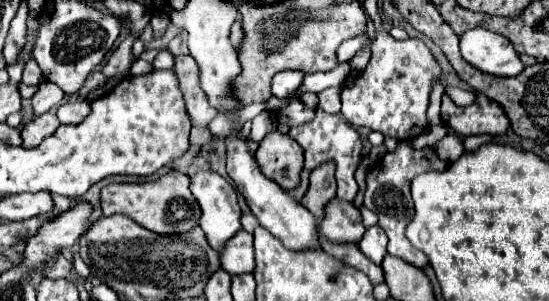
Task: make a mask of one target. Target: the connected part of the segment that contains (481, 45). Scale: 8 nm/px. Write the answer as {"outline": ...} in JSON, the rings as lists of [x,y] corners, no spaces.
{"outline":[[[476,27],[464,33],[460,37],[460,51],[470,65],[490,75],[510,77],[524,69],[524,63],[520,61],[512,43],[504,35],[484,27]]]}

